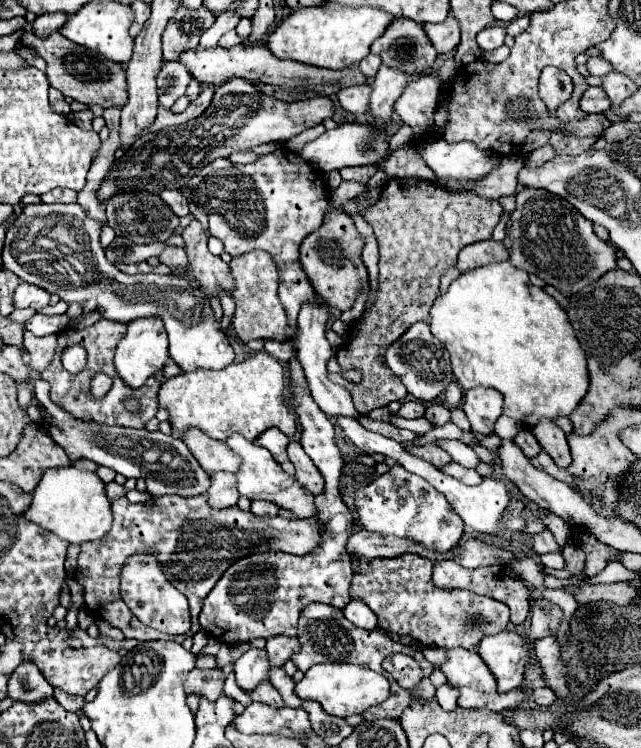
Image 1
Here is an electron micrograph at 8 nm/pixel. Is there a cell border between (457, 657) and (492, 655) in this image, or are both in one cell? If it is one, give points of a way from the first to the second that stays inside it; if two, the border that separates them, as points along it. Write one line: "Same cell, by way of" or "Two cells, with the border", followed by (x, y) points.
Two cells, with the border (477, 651), (480, 658), (482, 658), (490, 672), (492, 672), (492, 676), (496, 679), (497, 691), (500, 694), (505, 694), (522, 687)

